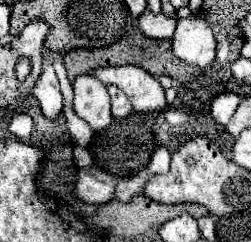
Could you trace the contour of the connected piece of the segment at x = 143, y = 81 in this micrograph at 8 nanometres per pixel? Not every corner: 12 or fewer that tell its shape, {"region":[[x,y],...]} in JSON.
{"region":[[136,65],[90,71],[136,111],[166,109],[162,85]]}

